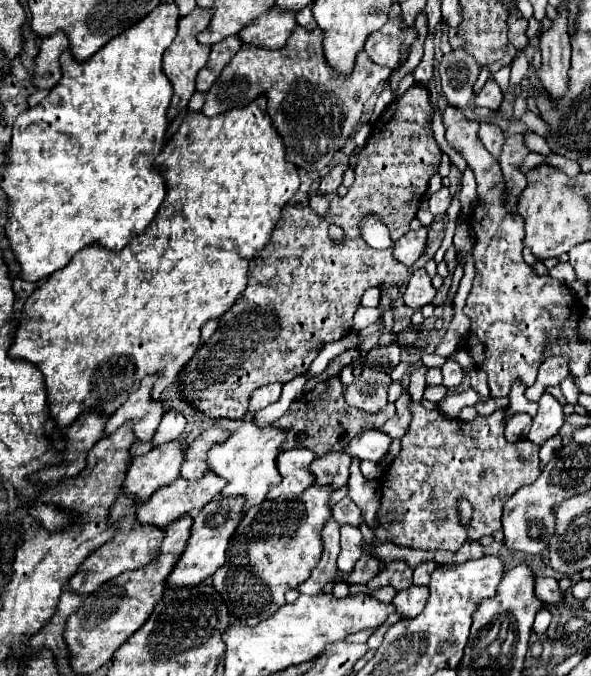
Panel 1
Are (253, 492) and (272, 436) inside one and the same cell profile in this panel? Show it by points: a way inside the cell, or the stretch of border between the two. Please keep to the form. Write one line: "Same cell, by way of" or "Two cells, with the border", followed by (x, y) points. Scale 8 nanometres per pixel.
Same cell, by way of (244, 478), (264, 438)

